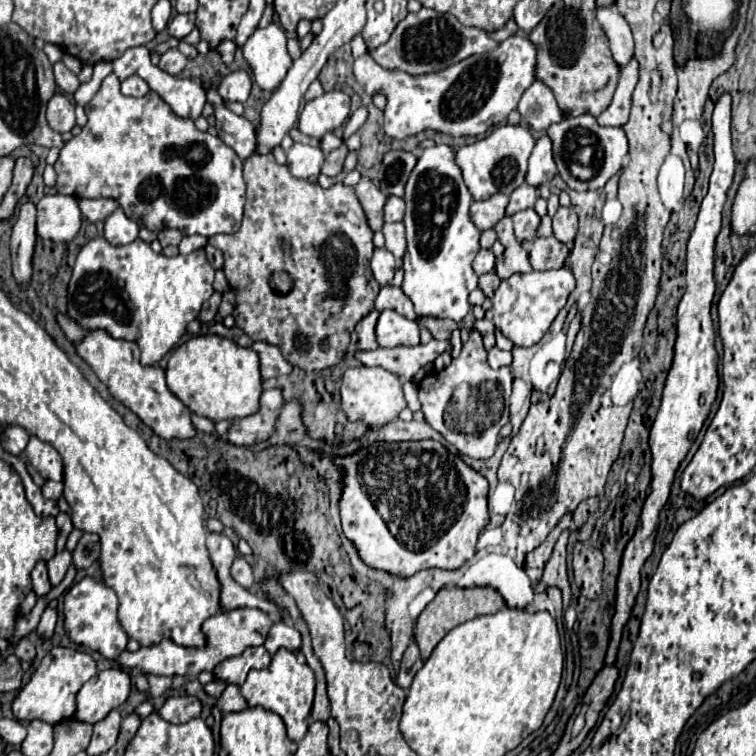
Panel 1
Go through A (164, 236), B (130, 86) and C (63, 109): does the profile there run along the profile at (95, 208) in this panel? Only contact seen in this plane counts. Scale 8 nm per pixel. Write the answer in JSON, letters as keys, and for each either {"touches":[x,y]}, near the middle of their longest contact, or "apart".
{"A":"apart","B":"apart","C":"apart"}

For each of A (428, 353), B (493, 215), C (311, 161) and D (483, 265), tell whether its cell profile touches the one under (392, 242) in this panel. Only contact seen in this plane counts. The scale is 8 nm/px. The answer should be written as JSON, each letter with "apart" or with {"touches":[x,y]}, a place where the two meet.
{"A":"apart","B":"apart","C":"apart","D":"apart"}

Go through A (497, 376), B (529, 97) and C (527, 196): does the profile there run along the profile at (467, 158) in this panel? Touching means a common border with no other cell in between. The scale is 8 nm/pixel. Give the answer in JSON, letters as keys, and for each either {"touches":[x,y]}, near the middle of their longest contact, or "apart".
{"A":"apart","B":{"touches":[528,125]},"C":{"touches":[516,188]}}

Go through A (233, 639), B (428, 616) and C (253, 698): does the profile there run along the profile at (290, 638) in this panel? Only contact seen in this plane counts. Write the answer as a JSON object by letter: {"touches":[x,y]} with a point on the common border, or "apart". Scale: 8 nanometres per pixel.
{"A":{"touches":[267,633]},"B":"apart","C":{"touches":[284,648]}}

